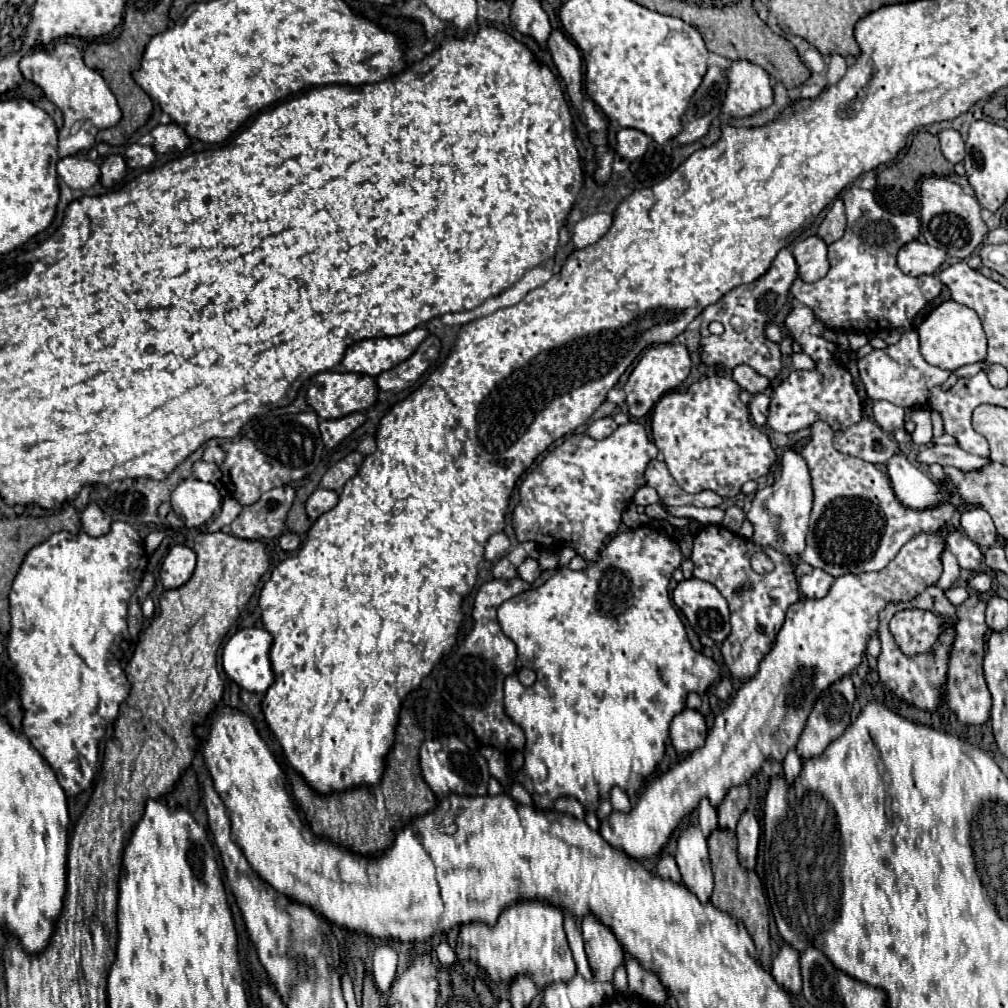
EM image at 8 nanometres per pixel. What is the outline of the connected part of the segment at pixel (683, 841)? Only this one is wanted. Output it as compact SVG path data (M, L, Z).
M691 822L677 840L677 866L683 876L683 884L703 902L709 902L713 890L713 876L707 856L707 840L697 822Z

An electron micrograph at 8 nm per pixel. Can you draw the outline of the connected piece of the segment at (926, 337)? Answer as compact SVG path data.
M953 300L939 304L917 328L919 332L919 340L921 340L921 352L923 358L933 364L939 366L943 370L953 372L959 366L965 364L977 364L985 358L987 354L987 338L981 326L981 320L977 316L975 310L957 304Z

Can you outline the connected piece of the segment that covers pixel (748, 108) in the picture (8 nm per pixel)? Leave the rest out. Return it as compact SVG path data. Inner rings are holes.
M737 60L727 70L729 88L723 102L723 114L731 118L749 118L773 104L769 74L747 60Z

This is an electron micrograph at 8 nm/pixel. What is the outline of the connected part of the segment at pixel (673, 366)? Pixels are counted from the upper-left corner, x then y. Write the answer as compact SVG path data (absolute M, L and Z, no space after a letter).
M655 344L655 346L651 346L643 354L639 364L633 368L633 372L623 388L627 394L625 404L627 404L629 416L639 420L645 414L649 414L659 398L663 398L667 392L675 390L689 376L689 370L691 370L691 358L683 344Z

